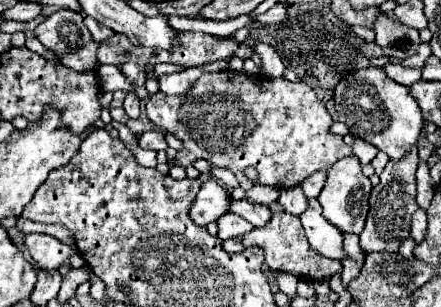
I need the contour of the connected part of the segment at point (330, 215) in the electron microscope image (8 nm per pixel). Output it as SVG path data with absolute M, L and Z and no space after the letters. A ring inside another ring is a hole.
M355 156L337 160L327 170L327 180L325 180L323 192L319 194L319 202L323 206L323 216L333 226L337 226L343 234L361 234L367 212L369 212L369 192L371 192L371 182L367 176L361 174L359 160Z

